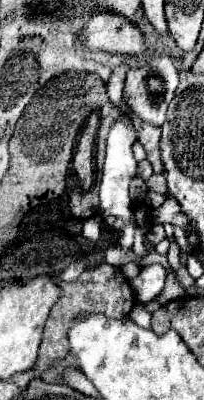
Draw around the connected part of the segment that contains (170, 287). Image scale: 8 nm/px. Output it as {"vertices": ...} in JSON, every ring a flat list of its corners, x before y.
{"vertices":[[169,272,167,282,165,282,165,288,163,288,163,290,161,290,161,294,157,296,157,300,159,300,161,304,167,304,167,302,175,300,175,298,177,298,177,296,181,296,181,294,183,294,183,290,181,290,181,286,177,284,175,274,173,274,173,272]]}

